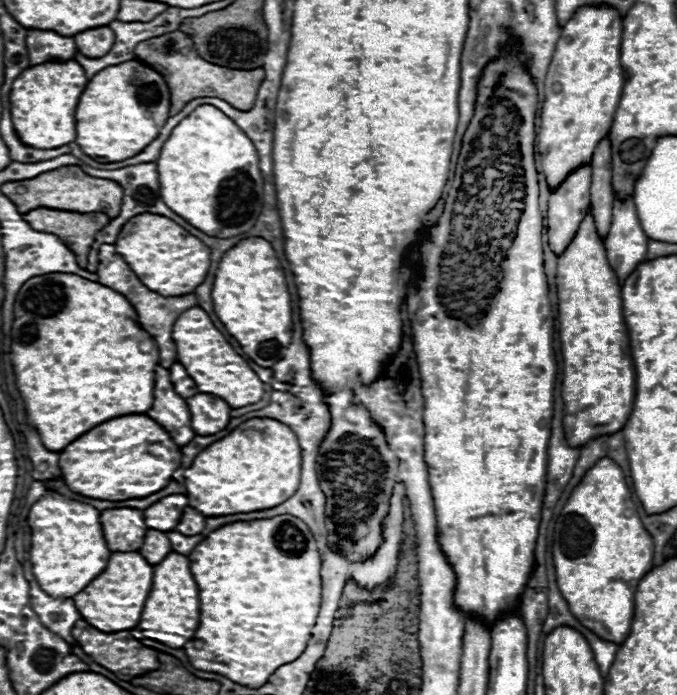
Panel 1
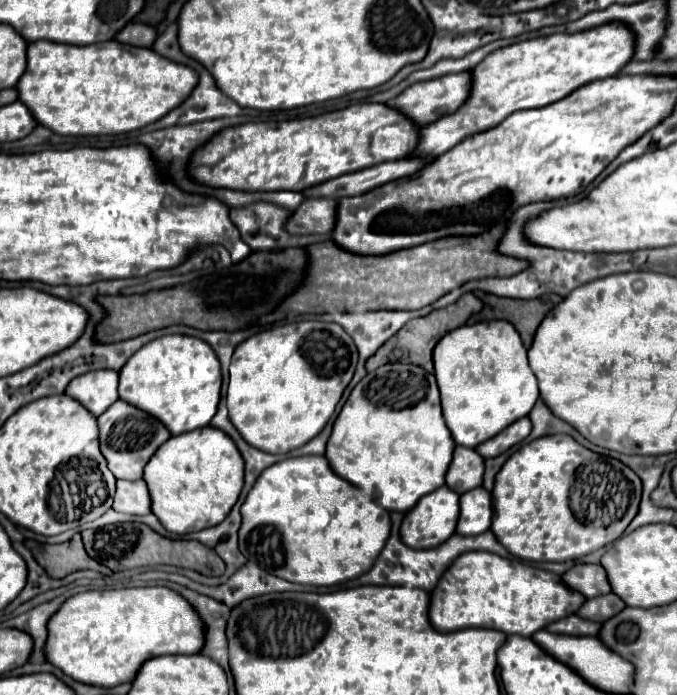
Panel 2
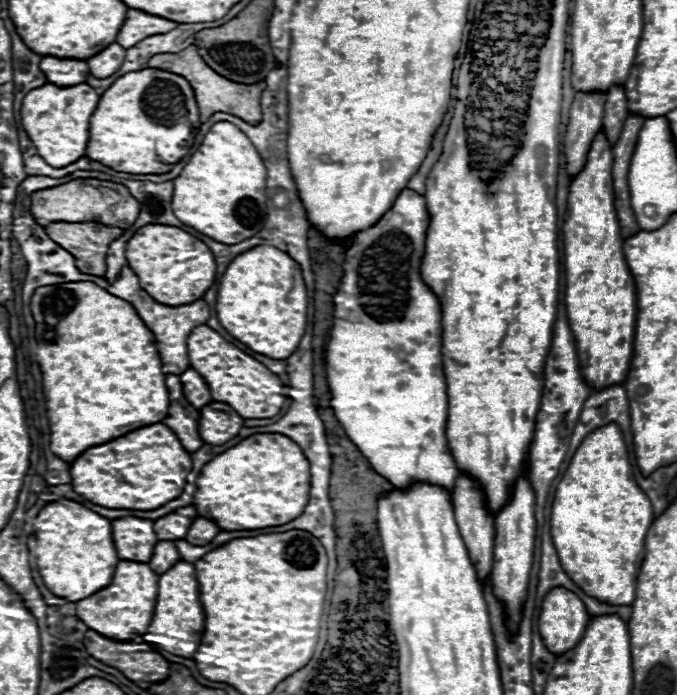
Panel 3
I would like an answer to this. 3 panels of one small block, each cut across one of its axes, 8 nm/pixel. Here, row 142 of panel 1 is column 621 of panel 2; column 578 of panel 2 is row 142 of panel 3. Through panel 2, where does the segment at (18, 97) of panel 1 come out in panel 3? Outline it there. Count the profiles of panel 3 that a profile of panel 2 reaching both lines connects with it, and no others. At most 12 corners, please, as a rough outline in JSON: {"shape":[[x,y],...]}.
{"shape":[[44,84],[22,128],[54,168],[86,152],[100,96],[88,84]]}

